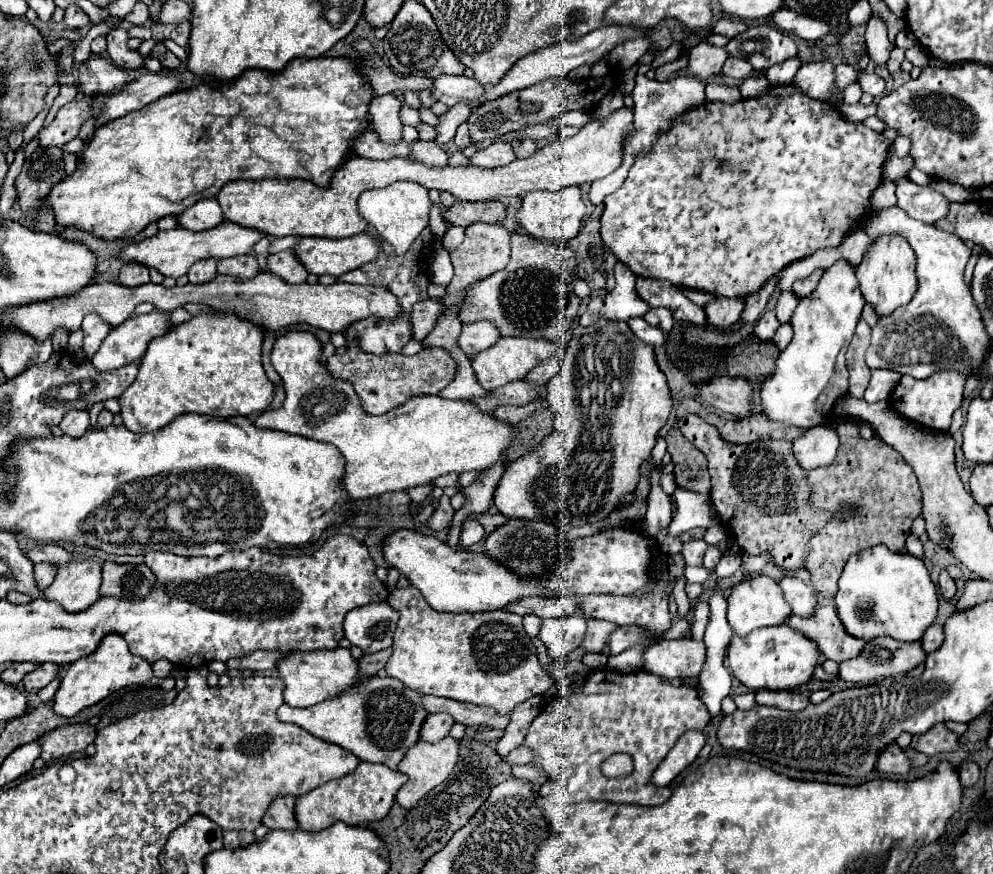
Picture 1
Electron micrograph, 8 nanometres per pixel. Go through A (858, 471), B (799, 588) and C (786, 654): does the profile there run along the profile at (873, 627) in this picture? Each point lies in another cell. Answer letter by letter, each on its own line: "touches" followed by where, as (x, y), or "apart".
A: touches (858, 552)
B: apart
C: apart

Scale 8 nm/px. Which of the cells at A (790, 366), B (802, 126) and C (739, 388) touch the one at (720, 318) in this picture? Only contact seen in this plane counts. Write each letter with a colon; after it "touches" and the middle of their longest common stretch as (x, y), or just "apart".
A: apart
B: touches (728, 296)
C: apart

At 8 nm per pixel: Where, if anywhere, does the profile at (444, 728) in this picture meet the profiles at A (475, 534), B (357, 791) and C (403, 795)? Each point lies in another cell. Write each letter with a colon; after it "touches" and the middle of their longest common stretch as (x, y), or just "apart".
A: apart
B: apart
C: touches (435, 741)

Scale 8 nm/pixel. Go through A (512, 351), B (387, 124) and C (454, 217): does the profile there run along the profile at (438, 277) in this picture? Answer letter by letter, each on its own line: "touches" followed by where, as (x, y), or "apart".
A: apart
B: apart
C: apart

